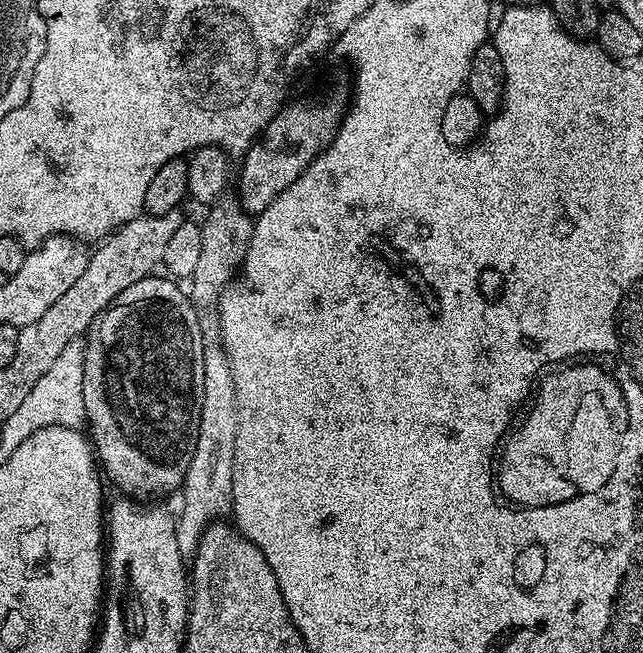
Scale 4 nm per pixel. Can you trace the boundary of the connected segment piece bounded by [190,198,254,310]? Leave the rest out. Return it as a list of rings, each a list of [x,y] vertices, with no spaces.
[[[221,199],[211,205],[208,212],[208,228],[206,224],[206,243],[200,259],[200,271],[191,277],[190,299],[197,309],[205,310],[217,303],[221,292],[232,283],[238,269],[244,262],[244,255],[250,246],[253,217],[240,206],[239,199]]]

